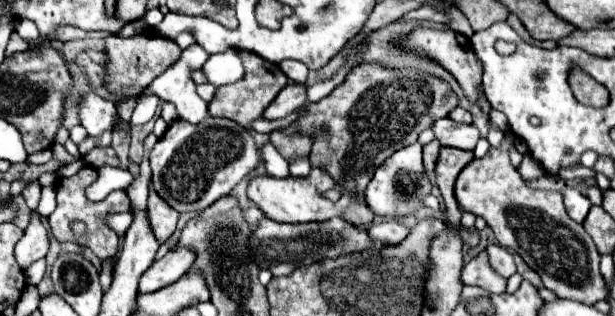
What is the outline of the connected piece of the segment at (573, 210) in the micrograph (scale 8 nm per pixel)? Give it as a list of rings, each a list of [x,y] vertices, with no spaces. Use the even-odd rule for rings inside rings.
[[[566,187],[564,189],[564,205],[566,205],[566,211],[570,215],[570,219],[574,219],[576,223],[582,223],[592,207],[592,203],[588,201],[586,195],[582,195],[582,191],[574,189],[574,187]]]

